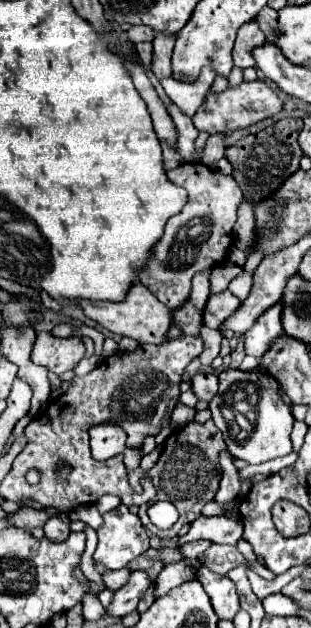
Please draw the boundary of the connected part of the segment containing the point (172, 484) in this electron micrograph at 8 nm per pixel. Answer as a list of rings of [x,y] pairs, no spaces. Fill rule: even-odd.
[[[208,420],[206,424],[190,422],[190,424],[182,426],[178,432],[174,432],[174,434],[168,436],[168,440],[166,440],[164,446],[162,446],[162,454],[160,454],[160,458],[158,458],[158,462],[156,462],[156,466],[154,466],[152,470],[144,472],[142,468],[136,468],[136,470],[130,474],[130,484],[132,484],[132,486],[138,486],[138,488],[140,488],[140,480],[142,480],[142,478],[150,478],[150,480],[154,482],[154,486],[156,486],[156,498],[154,498],[152,502],[156,502],[156,500],[168,500],[168,502],[172,502],[172,504],[178,508],[178,512],[180,512],[178,522],[176,522],[166,534],[160,534],[160,528],[156,528],[156,526],[150,522],[148,514],[146,514],[146,504],[142,504],[138,516],[140,516],[142,524],[144,524],[152,534],[156,534],[156,536],[160,536],[160,538],[176,538],[176,536],[178,536],[178,530],[180,530],[184,524],[192,524],[192,522],[200,516],[202,506],[204,506],[206,502],[210,502],[210,500],[216,496],[216,492],[218,492],[218,484],[220,484],[220,476],[222,476],[222,470],[220,470],[220,464],[218,464],[218,454],[220,454],[222,450],[226,450],[226,444],[224,444],[224,440],[222,440],[222,434],[218,434],[218,428],[214,426],[212,420]]]

